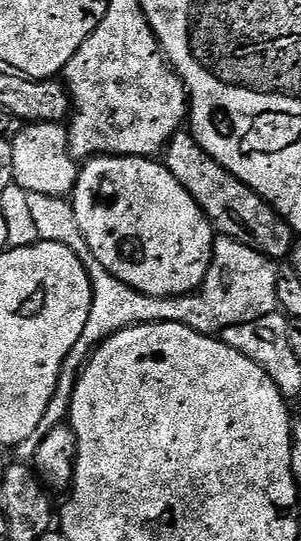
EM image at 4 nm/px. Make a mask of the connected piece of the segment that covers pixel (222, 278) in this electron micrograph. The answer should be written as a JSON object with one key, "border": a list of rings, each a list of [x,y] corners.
{"border":[[[36,192],[26,194],[24,200],[26,214],[38,233],[37,237],[43,242],[64,244],[64,248],[72,248],[72,252],[76,252],[80,264],[84,264],[88,272],[93,294],[88,324],[84,324],[80,340],[76,340],[72,352],[68,352],[64,360],[58,377],[58,387],[44,412],[44,420],[40,420],[38,425],[39,435],[46,435],[67,421],[74,389],[90,355],[121,330],[144,324],[184,324],[201,334],[218,336],[224,328],[232,328],[232,324],[248,324],[279,309],[276,296],[278,266],[260,252],[237,242],[235,238],[219,237],[215,241],[212,264],[208,268],[205,280],[194,293],[182,294],[178,298],[148,296],[144,292],[136,292],[136,288],[112,276],[112,272],[108,272],[108,268],[104,268],[104,264],[96,260],[96,256],[84,240],[84,232],[80,232],[80,224],[76,224],[76,208],[69,197],[44,196],[44,192]]]}

